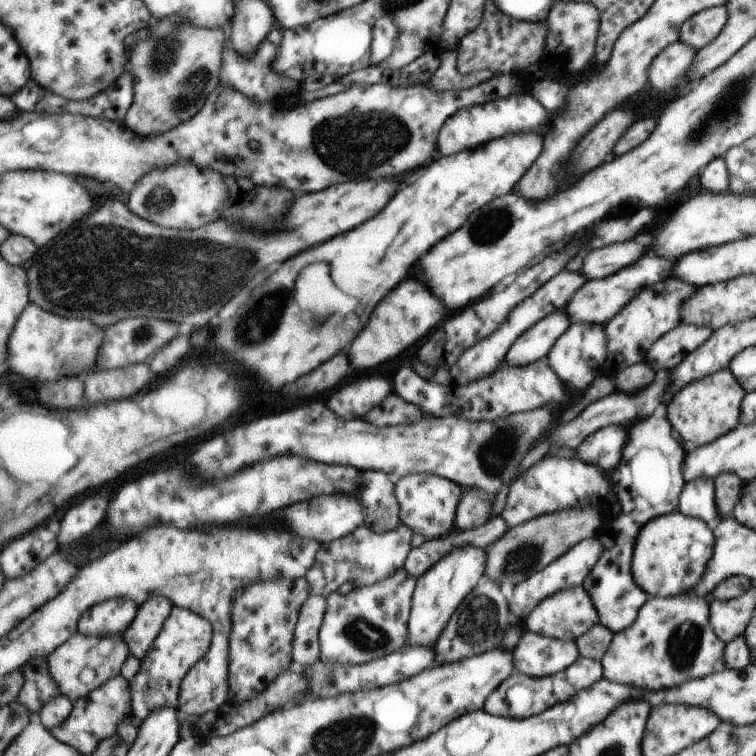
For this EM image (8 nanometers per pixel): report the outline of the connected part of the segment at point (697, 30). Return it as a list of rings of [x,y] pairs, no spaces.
[[[725,5],[699,10],[678,31],[678,41],[693,49],[703,49],[722,33],[728,17]]]

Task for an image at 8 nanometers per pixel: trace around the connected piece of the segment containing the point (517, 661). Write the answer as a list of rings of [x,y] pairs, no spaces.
[[[528,631],[520,635],[512,650],[514,672],[534,678],[559,673],[574,665],[577,659],[578,648],[573,641],[548,638]]]

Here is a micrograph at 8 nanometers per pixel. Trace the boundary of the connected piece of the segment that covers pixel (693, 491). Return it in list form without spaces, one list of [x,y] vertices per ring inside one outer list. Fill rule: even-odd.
[[[699,478],[684,482],[678,497],[677,511],[683,515],[702,519],[708,525],[719,520],[718,504],[713,502],[713,480]]]

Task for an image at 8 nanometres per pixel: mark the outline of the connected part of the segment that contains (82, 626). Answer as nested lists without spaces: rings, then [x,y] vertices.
[[[111,598],[91,606],[78,620],[78,632],[85,635],[110,636],[123,634],[133,624],[139,605],[129,598]]]

